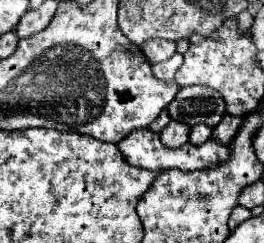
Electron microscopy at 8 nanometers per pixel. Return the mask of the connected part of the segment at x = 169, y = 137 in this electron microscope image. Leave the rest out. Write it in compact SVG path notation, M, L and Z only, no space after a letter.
M172 120L164 128L164 132L160 134L160 138L162 138L164 146L168 146L168 148L180 148L180 146L184 146L188 142L188 134L190 134L190 128L184 126L184 122Z

